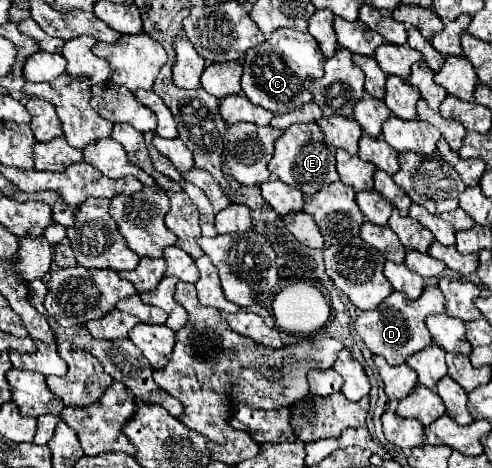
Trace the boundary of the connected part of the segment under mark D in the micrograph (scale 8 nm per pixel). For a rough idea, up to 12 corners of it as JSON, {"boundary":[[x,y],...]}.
{"boundary":[[428,285],[418,299],[394,291],[362,311],[356,331],[388,365],[428,347],[424,319],[444,311]]}

